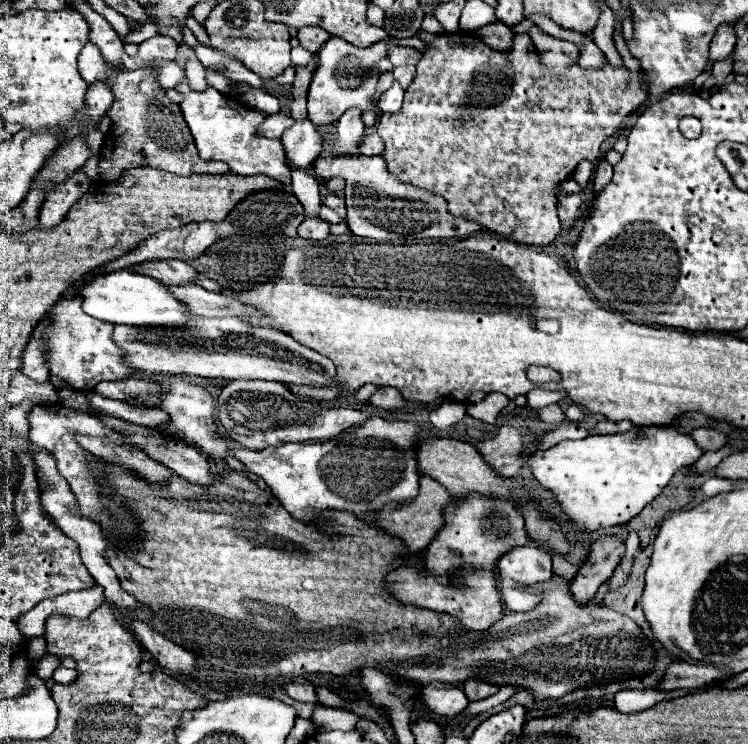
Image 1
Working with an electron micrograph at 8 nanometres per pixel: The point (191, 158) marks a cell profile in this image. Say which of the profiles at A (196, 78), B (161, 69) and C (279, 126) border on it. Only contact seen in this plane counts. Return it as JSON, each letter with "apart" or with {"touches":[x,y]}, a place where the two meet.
{"A":"apart","B":{"touches":[156,79]},"C":"apart"}

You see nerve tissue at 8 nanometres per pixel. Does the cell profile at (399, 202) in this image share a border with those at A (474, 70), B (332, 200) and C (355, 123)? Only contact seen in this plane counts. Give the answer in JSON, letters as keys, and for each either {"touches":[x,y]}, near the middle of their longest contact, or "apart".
{"A":{"touches":[431,192]},"B":{"touches":[345,205]},"C":{"touches":[345,155]}}

